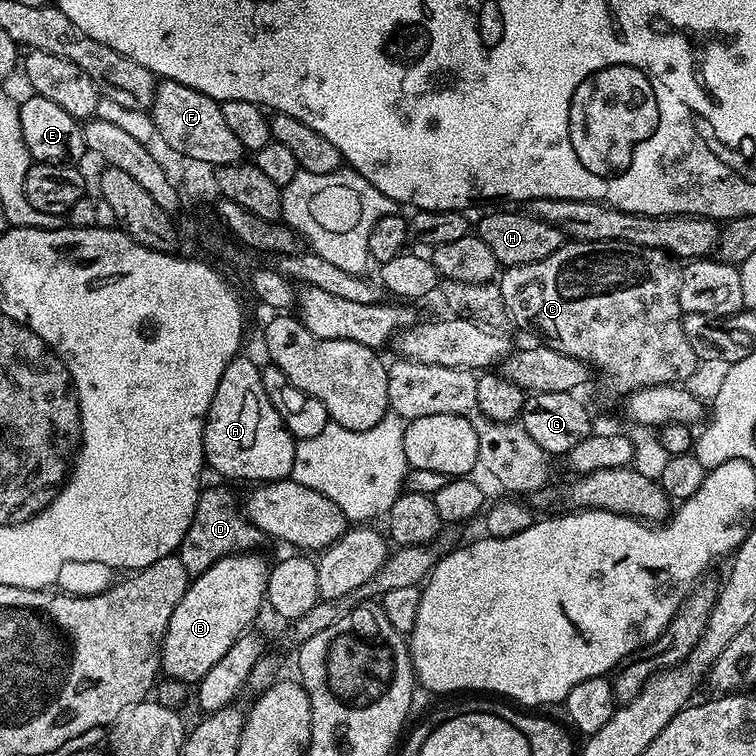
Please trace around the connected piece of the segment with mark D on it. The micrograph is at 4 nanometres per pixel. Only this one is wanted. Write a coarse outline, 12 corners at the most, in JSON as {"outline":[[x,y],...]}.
{"outline":[[205,487],[176,555],[195,578],[264,534],[228,489]]}

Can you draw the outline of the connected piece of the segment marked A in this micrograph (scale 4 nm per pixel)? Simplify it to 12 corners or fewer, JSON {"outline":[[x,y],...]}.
{"outline":[[226,366],[204,417],[204,459],[228,480],[292,475],[296,437],[262,368]]}

